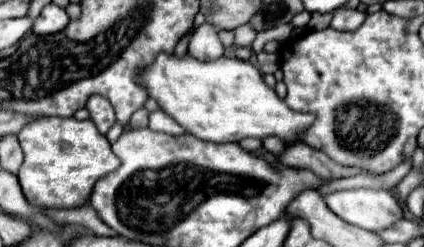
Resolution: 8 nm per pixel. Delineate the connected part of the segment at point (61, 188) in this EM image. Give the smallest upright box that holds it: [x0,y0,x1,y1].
[18,118,122,208]

